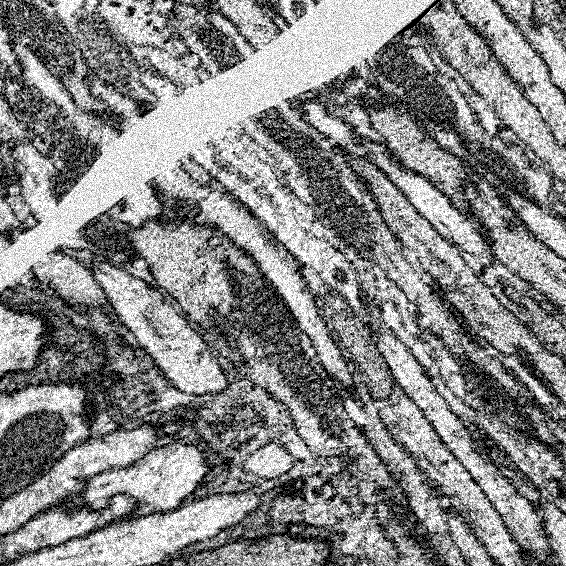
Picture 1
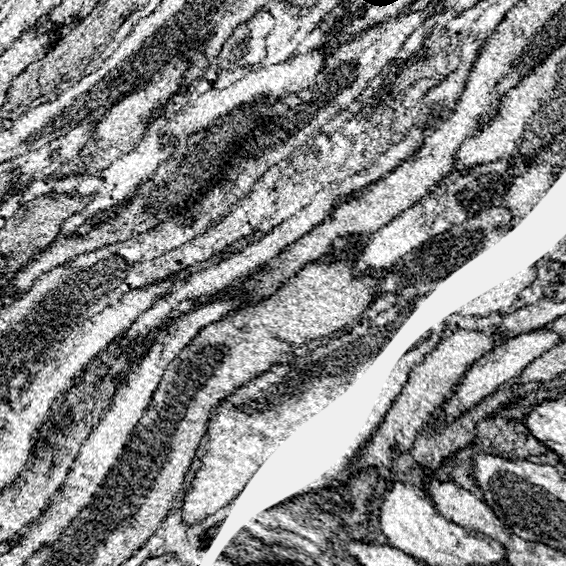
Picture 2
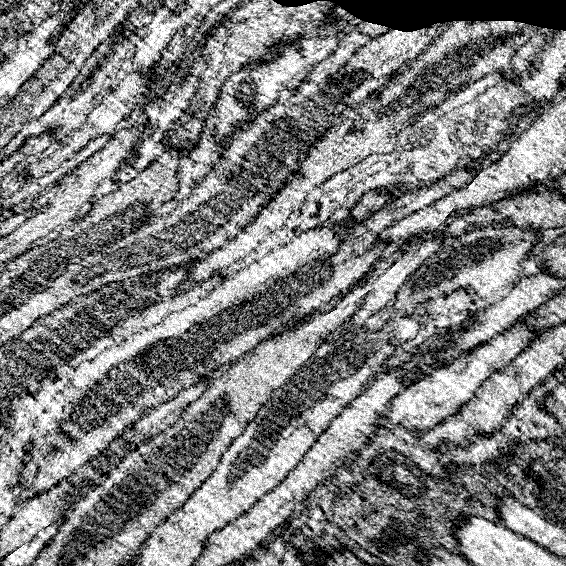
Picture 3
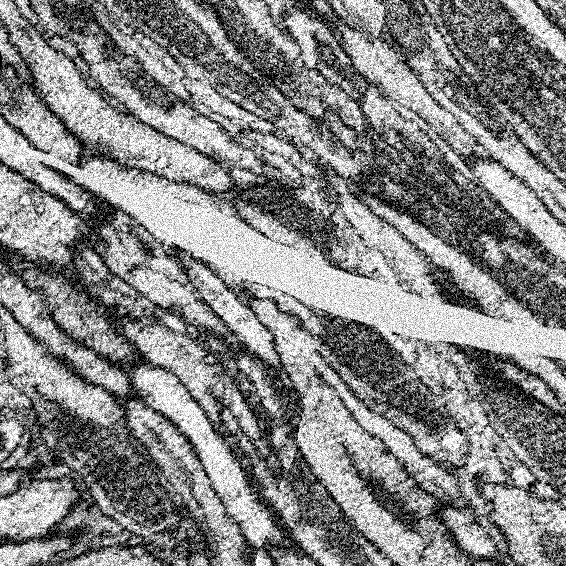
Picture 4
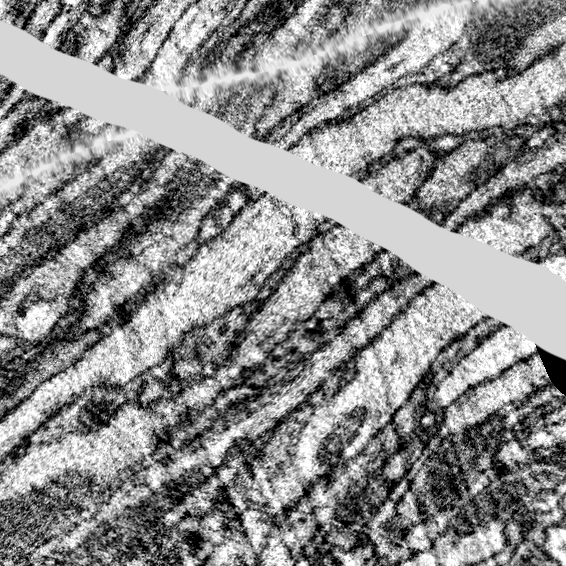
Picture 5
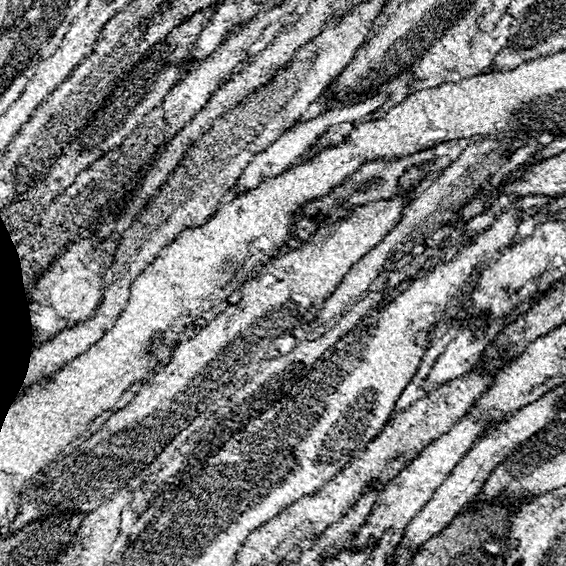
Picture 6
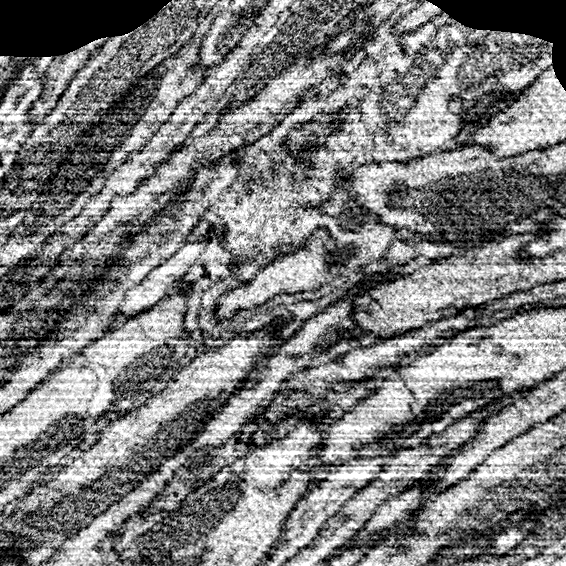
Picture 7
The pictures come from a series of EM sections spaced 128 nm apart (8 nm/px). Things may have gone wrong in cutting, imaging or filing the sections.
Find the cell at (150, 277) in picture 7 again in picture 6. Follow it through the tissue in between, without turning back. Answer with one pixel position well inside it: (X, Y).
(280, 157)

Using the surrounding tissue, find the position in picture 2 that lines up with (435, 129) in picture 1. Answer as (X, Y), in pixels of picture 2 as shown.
(135, 89)

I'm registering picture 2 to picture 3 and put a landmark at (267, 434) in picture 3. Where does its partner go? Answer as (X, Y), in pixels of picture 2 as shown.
(235, 433)

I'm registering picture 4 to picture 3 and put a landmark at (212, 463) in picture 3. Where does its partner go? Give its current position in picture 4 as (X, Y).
(331, 484)

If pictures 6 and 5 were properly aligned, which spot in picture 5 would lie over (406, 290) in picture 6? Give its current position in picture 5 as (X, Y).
(380, 335)

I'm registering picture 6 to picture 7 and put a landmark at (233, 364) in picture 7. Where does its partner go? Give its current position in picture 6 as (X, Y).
(310, 272)

